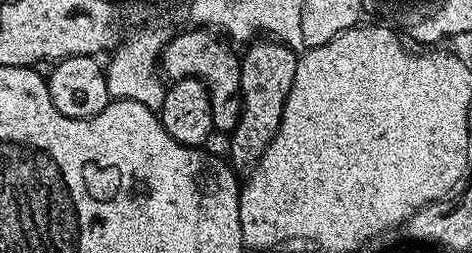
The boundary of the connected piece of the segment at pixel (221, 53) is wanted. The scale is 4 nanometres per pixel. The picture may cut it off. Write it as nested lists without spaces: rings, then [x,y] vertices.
[[[202,26],[188,27],[188,32],[179,32],[163,45],[161,72],[168,81],[174,82],[193,78],[207,87],[209,106],[213,110],[213,129],[216,133],[229,134],[241,118],[243,103],[239,87],[241,86],[240,57],[235,56],[236,49],[220,33]]]

